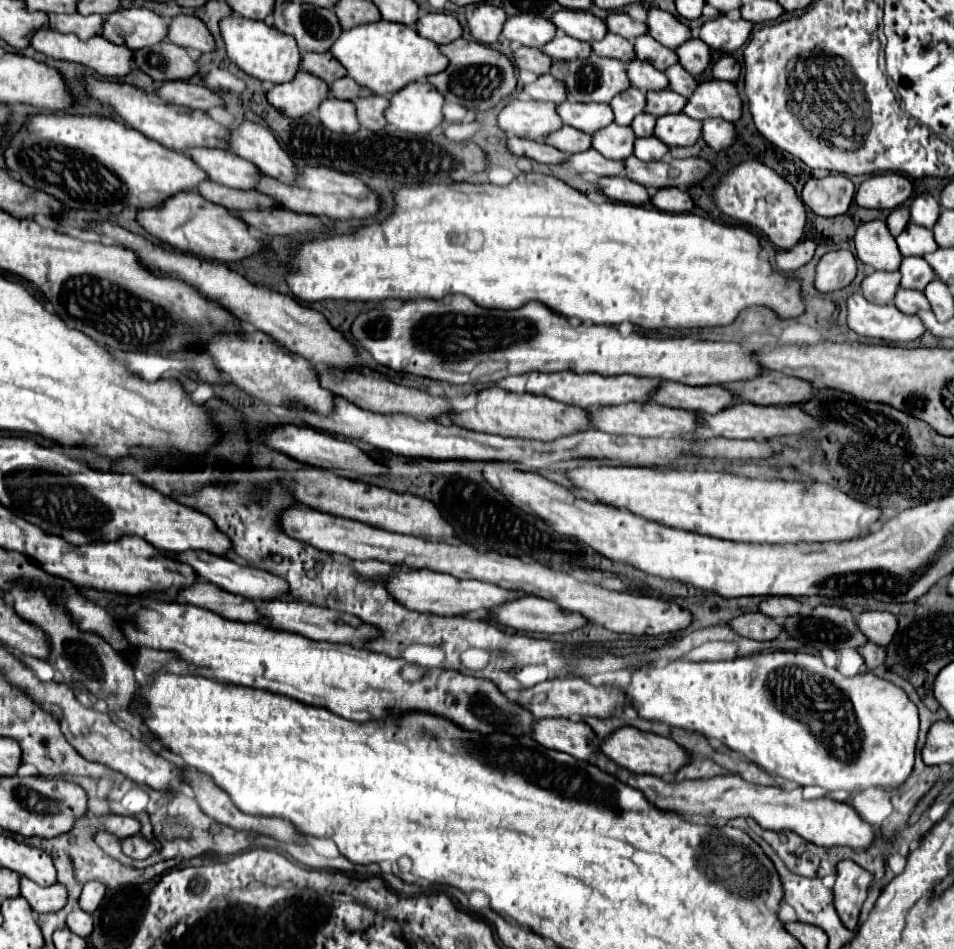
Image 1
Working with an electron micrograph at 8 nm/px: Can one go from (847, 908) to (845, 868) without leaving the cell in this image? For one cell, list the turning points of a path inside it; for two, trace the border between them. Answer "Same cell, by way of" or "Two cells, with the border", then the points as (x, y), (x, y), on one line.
Same cell, by way of (838, 899), (850, 881)

